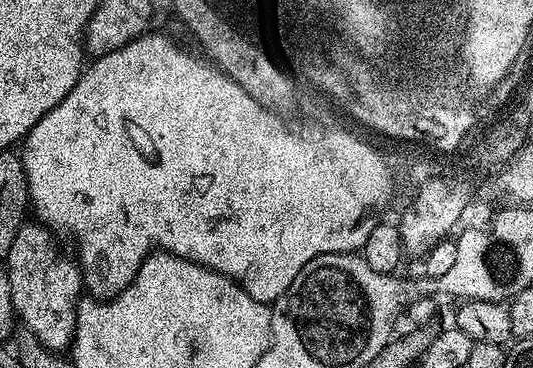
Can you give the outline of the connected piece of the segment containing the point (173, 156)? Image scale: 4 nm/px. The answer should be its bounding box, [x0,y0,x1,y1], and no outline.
[23,33,393,304]

